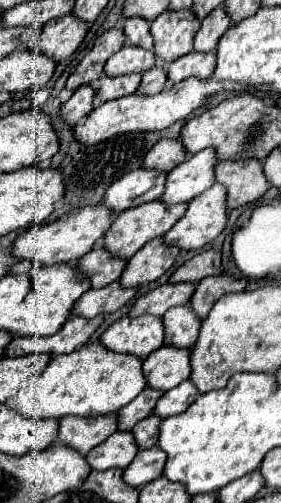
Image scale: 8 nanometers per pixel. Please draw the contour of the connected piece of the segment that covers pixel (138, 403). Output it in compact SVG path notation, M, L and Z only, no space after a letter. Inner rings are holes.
M145 388L137 398L133 398L133 402L129 402L127 406L123 406L119 410L119 414L117 414L117 430L131 430L139 420L147 418L161 396L163 396L163 392Z

